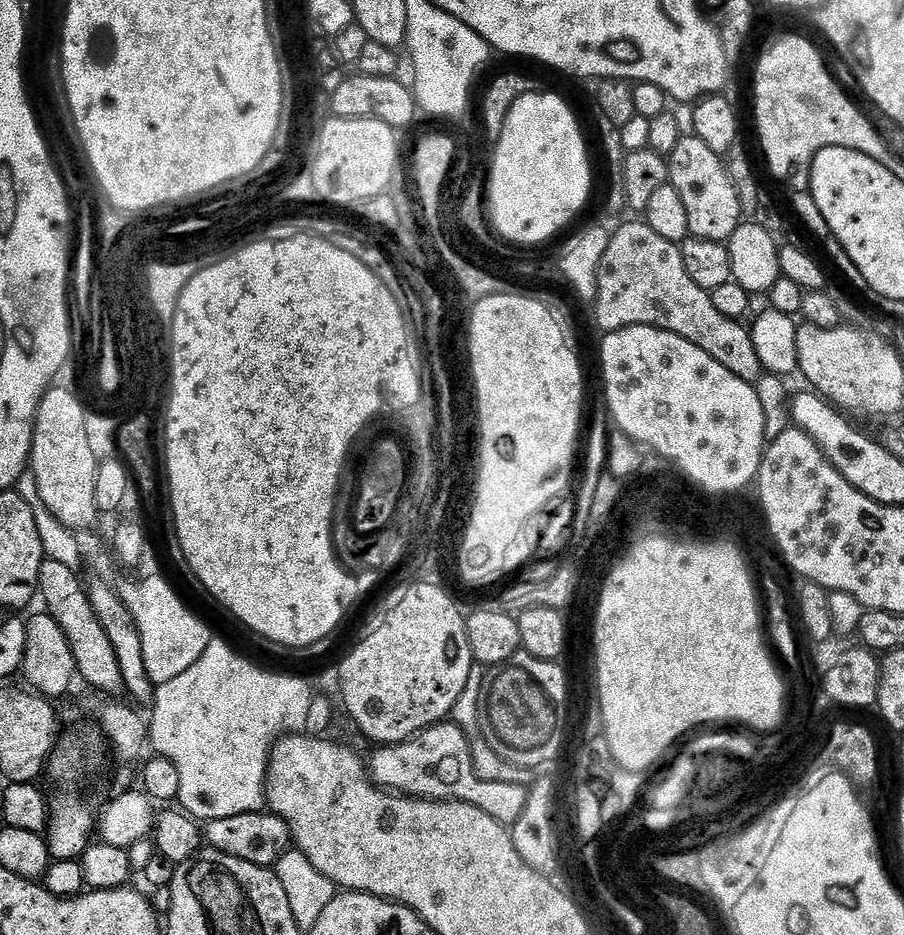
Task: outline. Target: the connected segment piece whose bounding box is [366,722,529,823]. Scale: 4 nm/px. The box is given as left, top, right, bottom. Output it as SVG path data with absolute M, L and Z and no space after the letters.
M452 723L435 724L433 728L427 728L419 736L414 736L401 744L377 747L376 753L370 758L367 757L366 760L366 767L372 777L372 783L389 792L422 800L461 800L463 804L473 804L476 808L486 809L486 812L490 812L494 817L499 817L500 820L511 820L517 823L518 818L522 818L522 812L526 810L529 789L518 784L480 781L475 776L472 765L471 750L468 746L470 736L467 736L458 725Z

